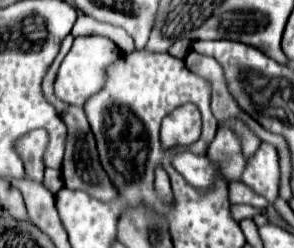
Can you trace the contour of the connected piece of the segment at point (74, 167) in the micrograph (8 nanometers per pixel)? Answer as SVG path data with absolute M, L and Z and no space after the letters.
M66 36L66 40L62 42L62 48L60 48L60 54L56 56L54 64L50 66L46 78L44 78L44 96L50 100L50 104L54 104L56 112L60 112L60 116L64 118L64 122L68 124L68 138L66 138L66 154L64 154L64 164L62 164L62 178L64 178L64 186L70 188L70 190L84 190L88 192L92 198L96 200L102 200L102 202L114 202L118 198L118 190L116 186L112 184L112 180L108 178L108 174L104 172L100 160L98 160L98 152L96 152L96 142L94 142L94 134L90 130L90 124L84 116L84 110L80 106L72 106L72 104L66 104L62 102L56 94L54 94L54 80L56 80L56 72L58 72L58 66L60 62L64 60L64 56L68 54L70 46L72 46L72 36Z

